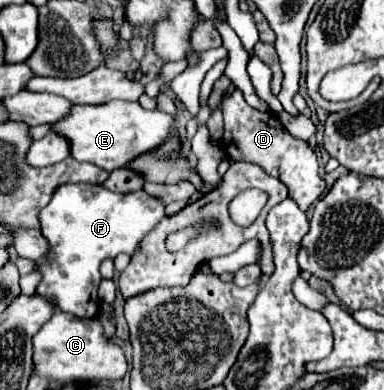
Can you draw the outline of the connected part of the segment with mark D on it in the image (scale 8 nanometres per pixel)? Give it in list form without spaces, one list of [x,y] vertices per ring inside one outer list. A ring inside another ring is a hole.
[[[234,88],[230,98],[222,100],[222,114],[224,114],[224,134],[220,146],[228,156],[234,160],[248,160],[258,166],[266,174],[276,176],[288,186],[290,198],[300,206],[300,210],[308,210],[312,202],[320,198],[324,192],[324,178],[318,174],[318,158],[306,140],[294,138],[280,122],[278,116],[272,112],[260,112],[246,104],[242,92]]]

